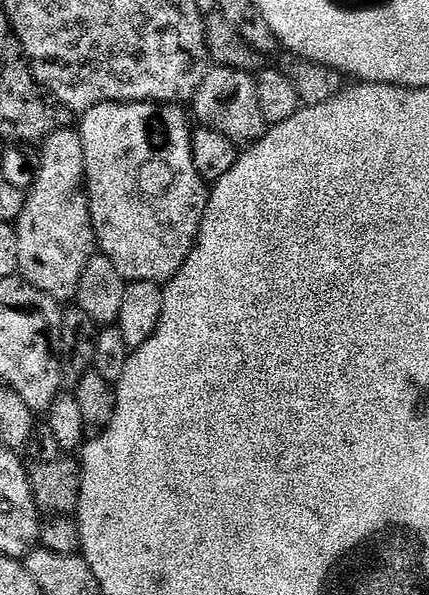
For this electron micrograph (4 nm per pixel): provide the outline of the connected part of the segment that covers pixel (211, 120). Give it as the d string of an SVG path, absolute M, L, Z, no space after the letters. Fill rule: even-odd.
M223 66L209 67L204 84L194 97L196 112L204 116L203 123L207 127L218 130L237 146L251 146L263 138L266 123L259 105L259 94L256 89L257 81L249 73L239 72Z

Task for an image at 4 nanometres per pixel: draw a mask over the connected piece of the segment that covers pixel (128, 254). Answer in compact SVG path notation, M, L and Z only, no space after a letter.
M99 104L83 113L84 120L78 125L82 150L84 151L84 166L90 173L90 183L87 185L88 205L92 211L92 229L96 231L96 242L99 251L117 267L118 274L133 284L159 284L167 285L174 279L178 270L186 262L186 258L196 247L196 235L200 233L200 224L204 220L204 211L208 209L210 195L209 185L198 174L194 166L192 153L193 129L188 128L188 120L183 116L181 109L176 106L157 106L154 104Z

